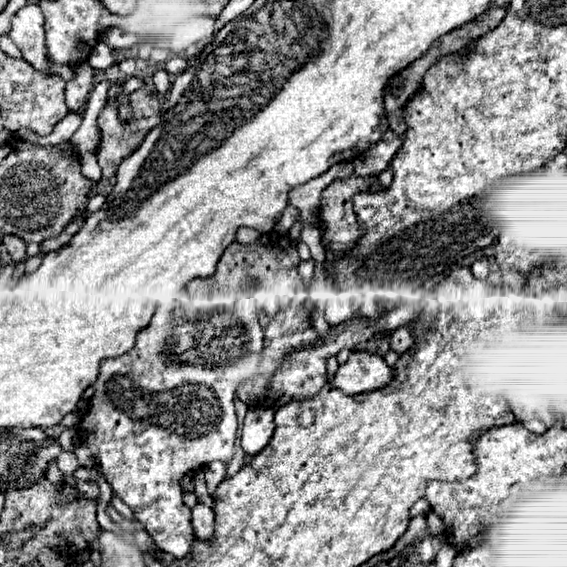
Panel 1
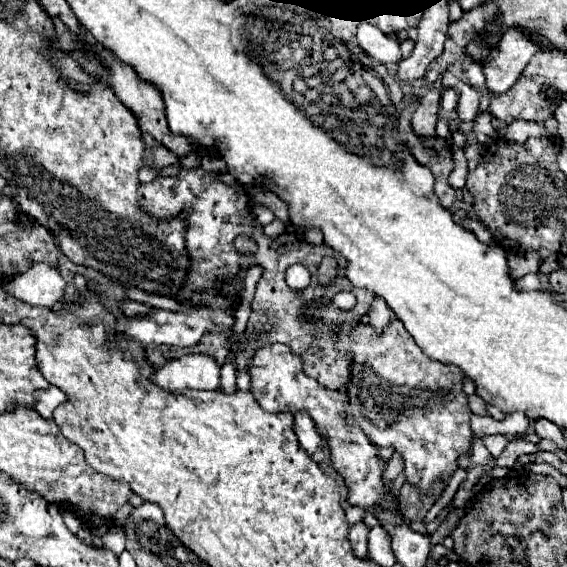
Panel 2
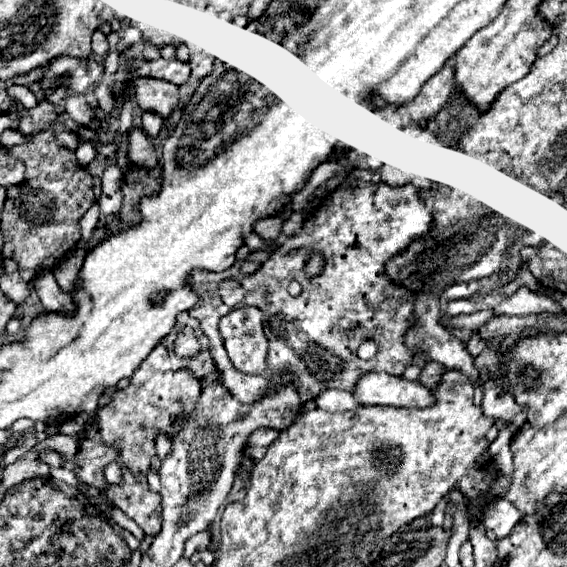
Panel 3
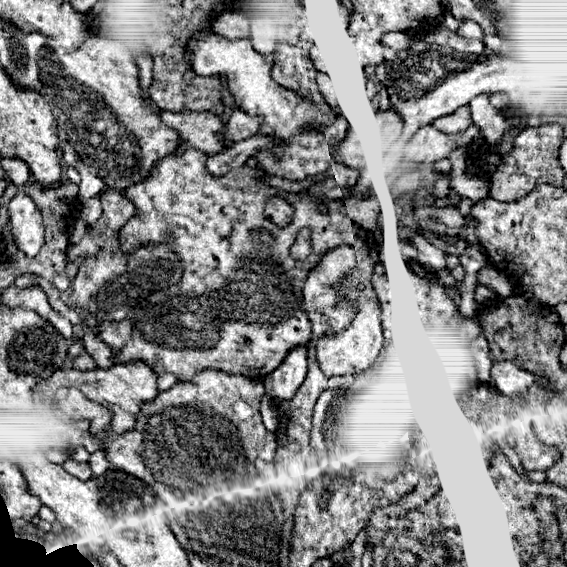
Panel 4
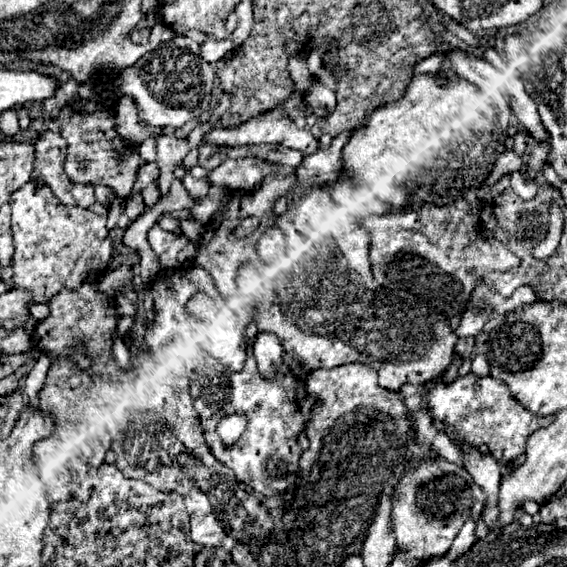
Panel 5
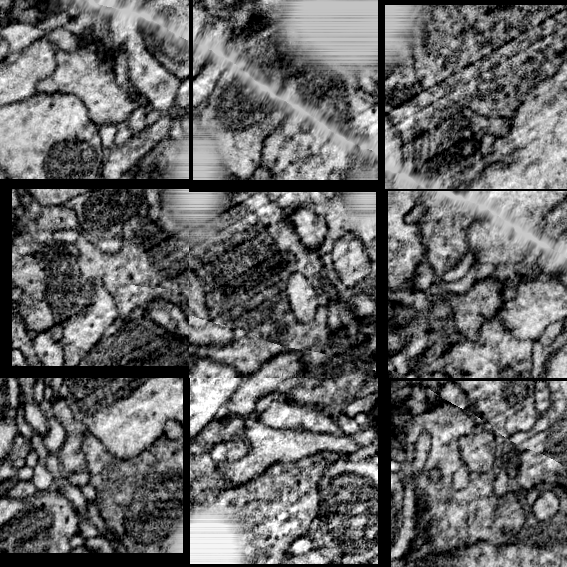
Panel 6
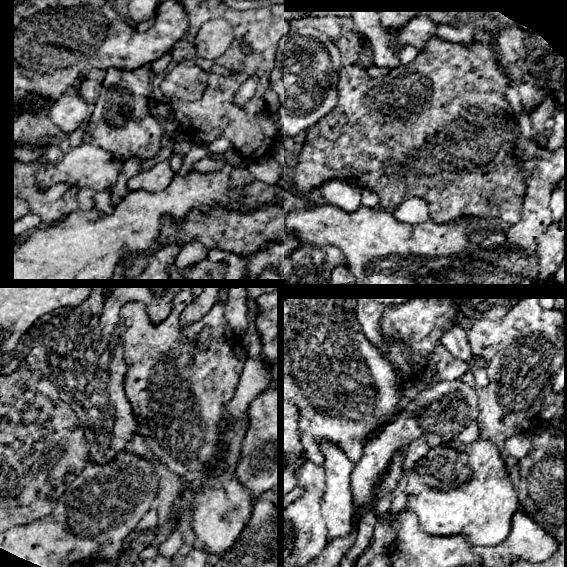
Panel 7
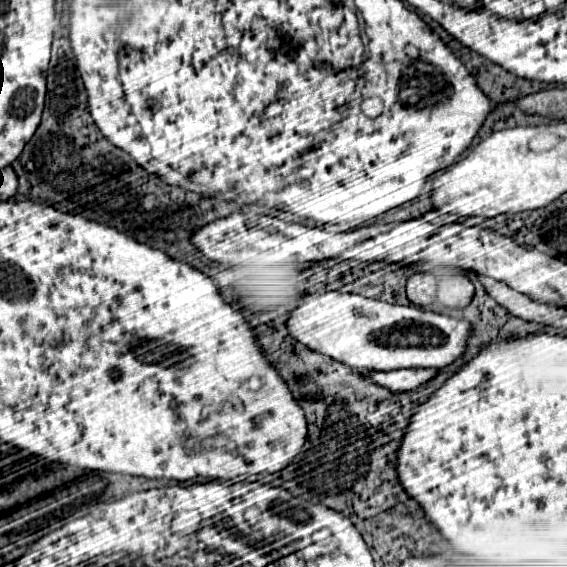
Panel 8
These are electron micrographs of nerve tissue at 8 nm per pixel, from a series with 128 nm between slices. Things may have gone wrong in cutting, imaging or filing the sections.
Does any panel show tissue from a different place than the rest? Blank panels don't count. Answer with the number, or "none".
8

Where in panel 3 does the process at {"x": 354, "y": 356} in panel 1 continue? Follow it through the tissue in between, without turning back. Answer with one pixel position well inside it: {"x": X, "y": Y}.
{"x": 374, "y": 389}

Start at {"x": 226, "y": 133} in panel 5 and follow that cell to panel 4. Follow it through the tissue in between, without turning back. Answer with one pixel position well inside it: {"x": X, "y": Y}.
{"x": 238, "y": 127}

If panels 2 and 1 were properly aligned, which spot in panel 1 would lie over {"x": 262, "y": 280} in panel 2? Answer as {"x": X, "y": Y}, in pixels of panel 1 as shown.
{"x": 297, "y": 283}

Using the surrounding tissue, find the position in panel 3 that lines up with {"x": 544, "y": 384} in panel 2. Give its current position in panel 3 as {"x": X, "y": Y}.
{"x": 13, "y": 402}

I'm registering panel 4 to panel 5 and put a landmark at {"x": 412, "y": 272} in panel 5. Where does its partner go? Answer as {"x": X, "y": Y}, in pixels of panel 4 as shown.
{"x": 149, "y": 271}

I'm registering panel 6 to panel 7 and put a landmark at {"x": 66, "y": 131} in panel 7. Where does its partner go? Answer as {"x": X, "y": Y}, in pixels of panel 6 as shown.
{"x": 544, "y": 346}

